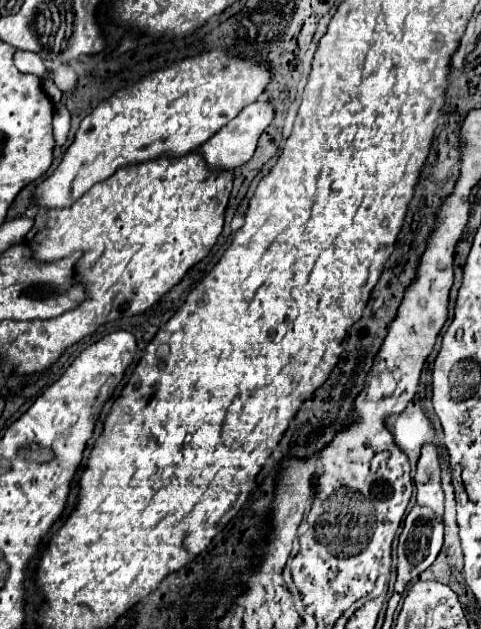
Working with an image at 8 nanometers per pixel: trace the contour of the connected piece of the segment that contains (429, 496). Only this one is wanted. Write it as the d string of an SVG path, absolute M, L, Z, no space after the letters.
M426 442L422 446L422 456L418 460L414 482L418 492L418 504L432 508L436 512L436 518L442 520L444 494L440 488L440 464L438 464L438 450L434 442Z

